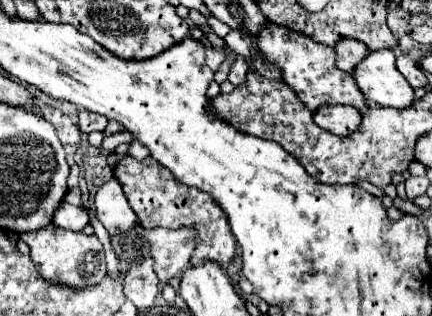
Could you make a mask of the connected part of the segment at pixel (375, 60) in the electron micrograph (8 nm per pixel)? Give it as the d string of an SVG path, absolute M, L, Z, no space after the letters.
M392 49L370 51L354 69L354 81L370 103L380 107L410 107L414 101L414 89L396 69L396 57Z

